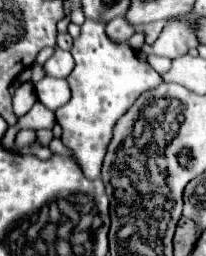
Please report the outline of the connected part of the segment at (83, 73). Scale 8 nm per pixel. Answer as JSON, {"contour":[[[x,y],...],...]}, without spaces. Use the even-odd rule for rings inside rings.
{"contour":[[[86,20],[82,24],[82,34],[74,40],[70,52],[76,62],[74,70],[66,78],[72,98],[56,110],[56,122],[62,126],[62,142],[74,150],[84,176],[94,180],[100,178],[102,158],[106,156],[106,146],[110,144],[110,134],[118,118],[130,110],[140,94],[158,88],[164,80],[148,62],[140,60],[136,50],[128,44],[122,46],[122,42],[110,42],[102,22]]]}

